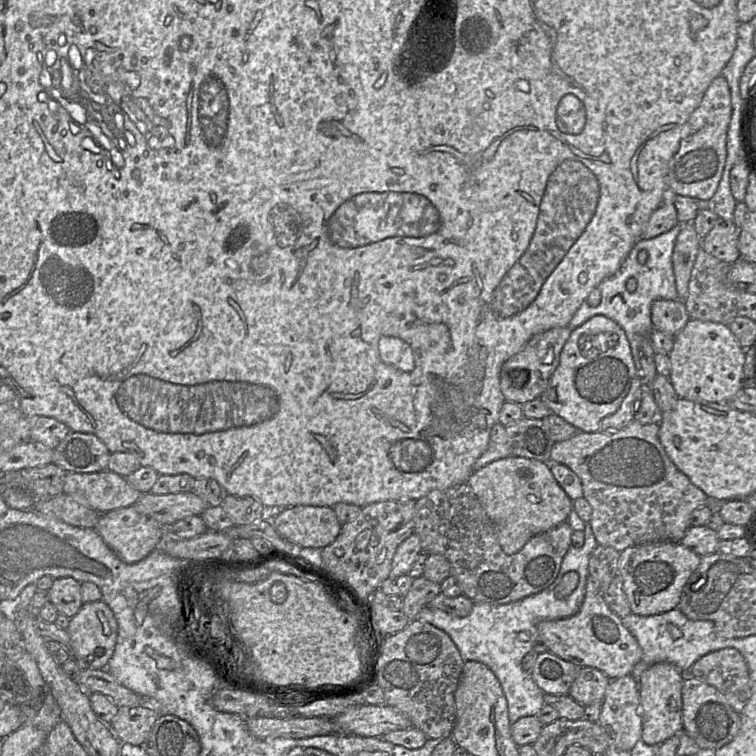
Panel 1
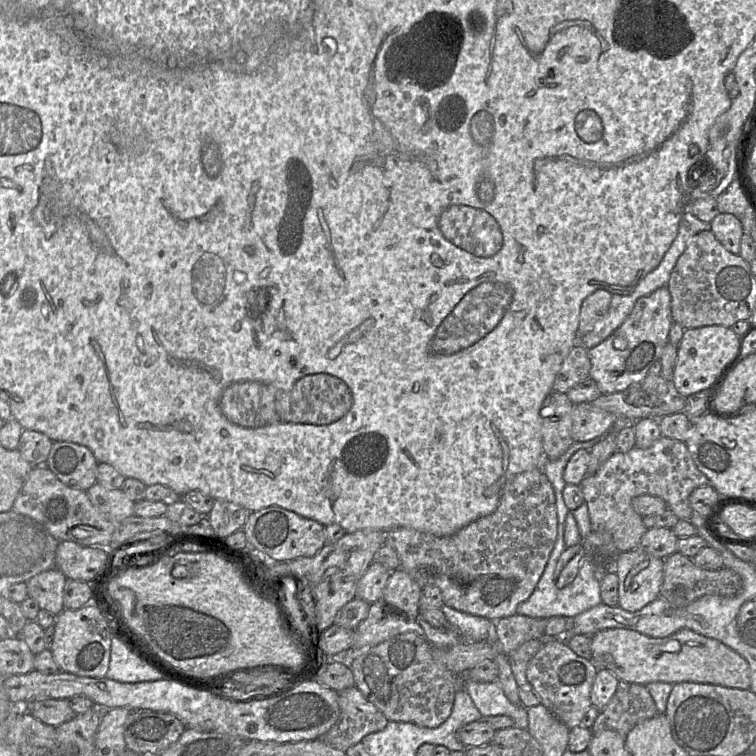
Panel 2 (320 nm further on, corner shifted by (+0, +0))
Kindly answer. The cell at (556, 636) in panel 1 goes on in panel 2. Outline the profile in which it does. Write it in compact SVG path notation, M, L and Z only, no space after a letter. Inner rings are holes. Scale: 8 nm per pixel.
M604 629L591 635L590 648L595 665L611 671L620 681L641 685L694 682L750 689L749 665L741 655L722 642L689 629L681 629L665 638L652 638L630 629Z

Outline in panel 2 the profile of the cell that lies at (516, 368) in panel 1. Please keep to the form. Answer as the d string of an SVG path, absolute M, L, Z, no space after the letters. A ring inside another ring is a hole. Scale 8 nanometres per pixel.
M577 343L563 361L553 384L553 391L566 393L576 384L589 379L591 361L588 349Z

